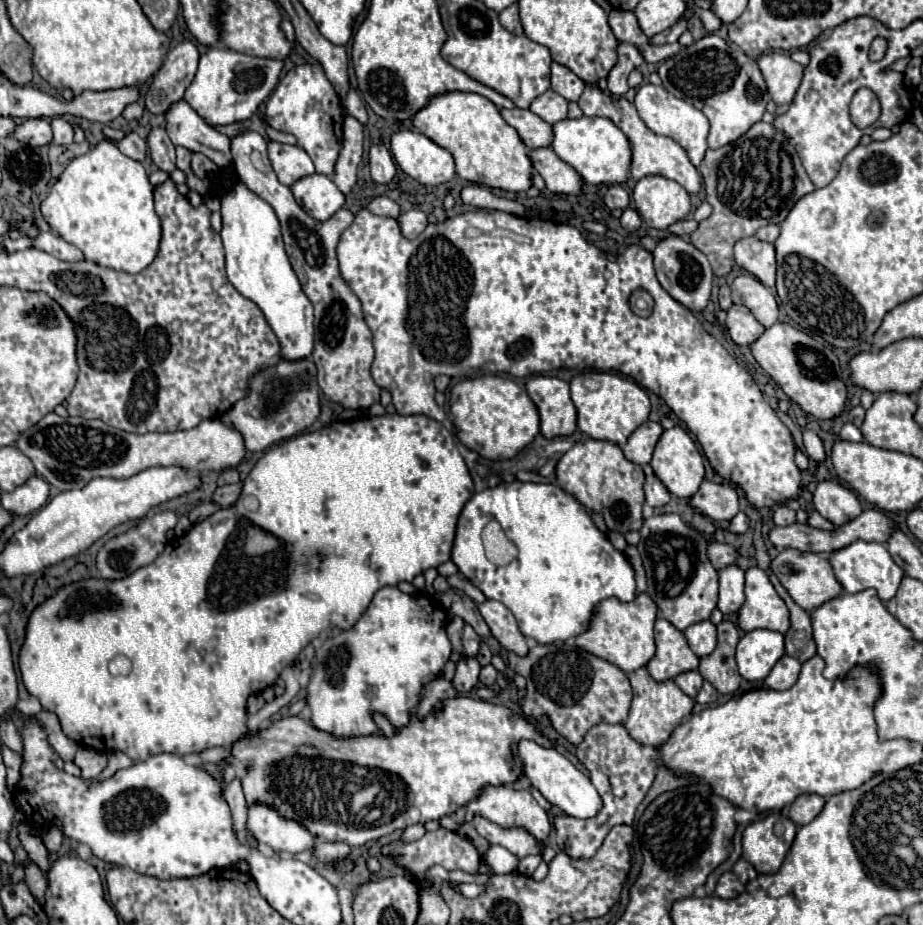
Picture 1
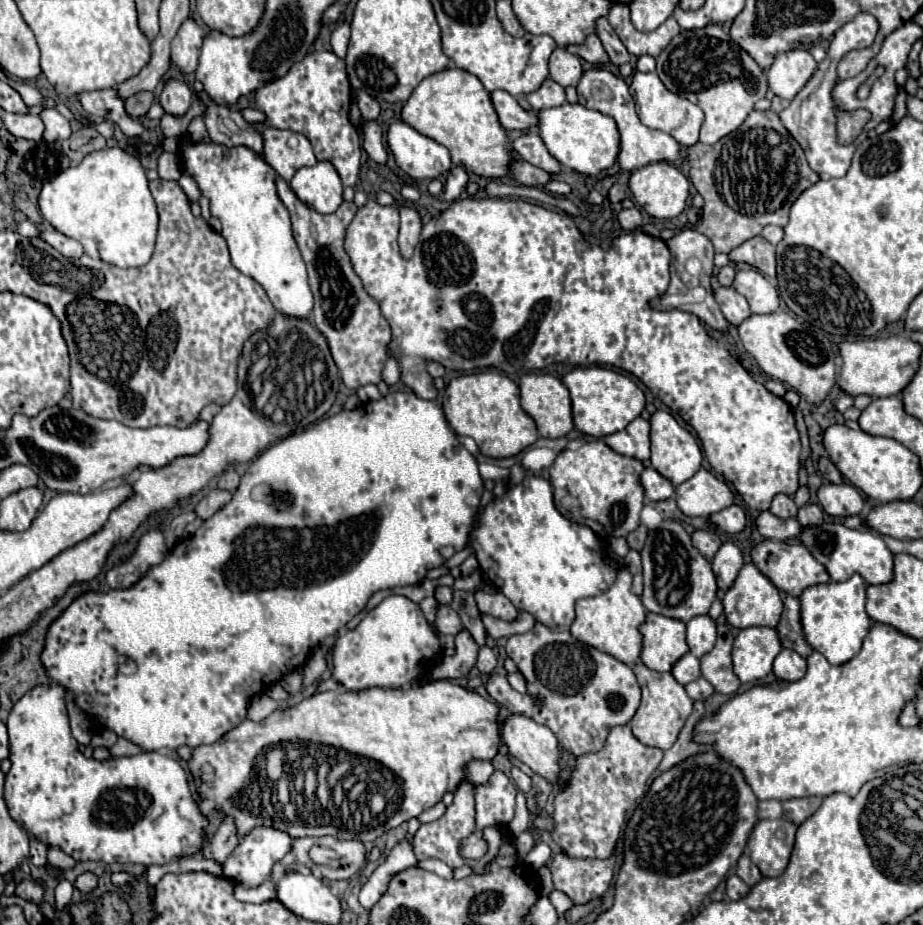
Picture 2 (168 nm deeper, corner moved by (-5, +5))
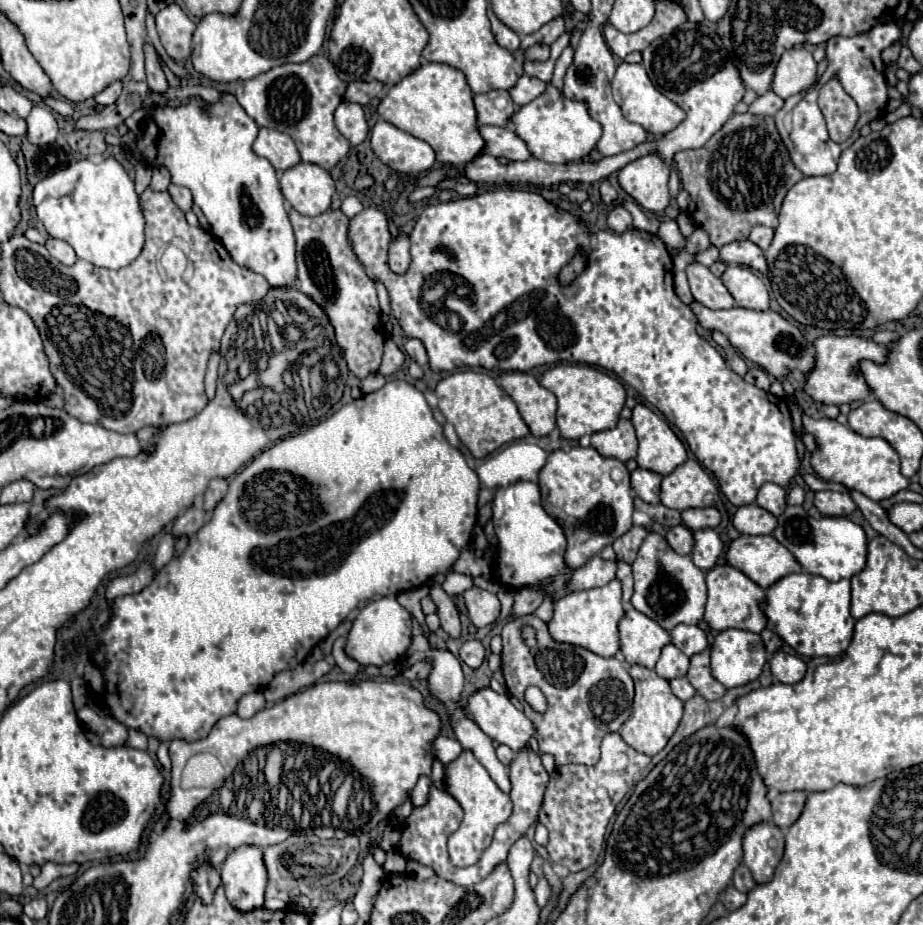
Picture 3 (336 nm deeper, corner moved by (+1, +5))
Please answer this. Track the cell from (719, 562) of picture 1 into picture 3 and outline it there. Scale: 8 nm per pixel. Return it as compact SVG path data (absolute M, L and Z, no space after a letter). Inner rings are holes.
M684 525L670 527L668 533L666 533L666 541L680 555L690 555L692 553L692 531Z

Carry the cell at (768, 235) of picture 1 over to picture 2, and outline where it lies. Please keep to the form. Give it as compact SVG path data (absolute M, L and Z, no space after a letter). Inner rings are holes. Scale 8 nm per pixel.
M766 225L764 231L762 231L762 237L764 237L766 241L770 241L772 245L776 245L776 243L784 237L784 229L778 227L778 225Z

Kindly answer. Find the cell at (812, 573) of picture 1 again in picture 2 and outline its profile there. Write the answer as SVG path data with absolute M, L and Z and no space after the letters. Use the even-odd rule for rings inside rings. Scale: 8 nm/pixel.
M762 541L752 549L752 561L760 567L760 571L782 591L800 597L804 589L820 583L828 583L830 575L826 567L804 547L804 545L784 545L780 541Z

